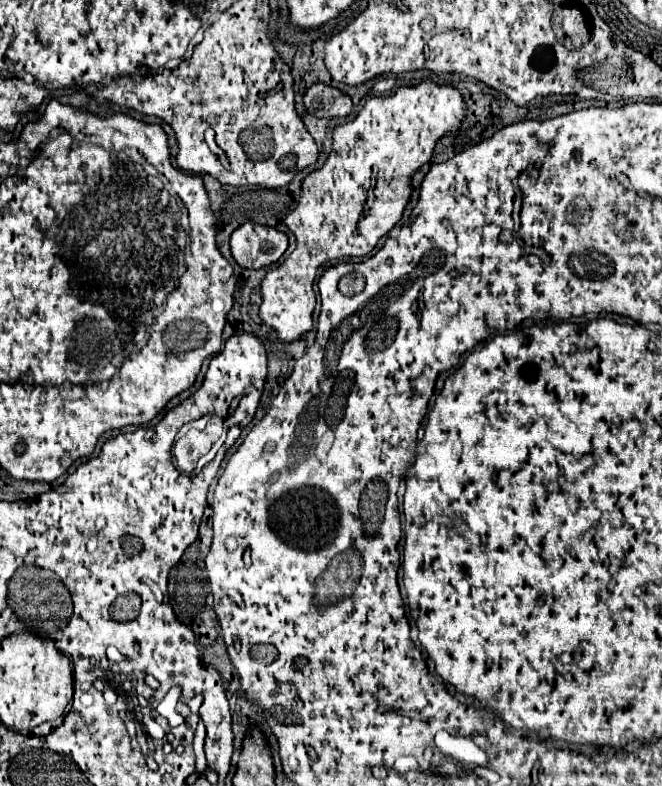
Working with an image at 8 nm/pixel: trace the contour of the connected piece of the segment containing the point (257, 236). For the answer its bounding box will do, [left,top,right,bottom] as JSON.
[230,223,288,269]

